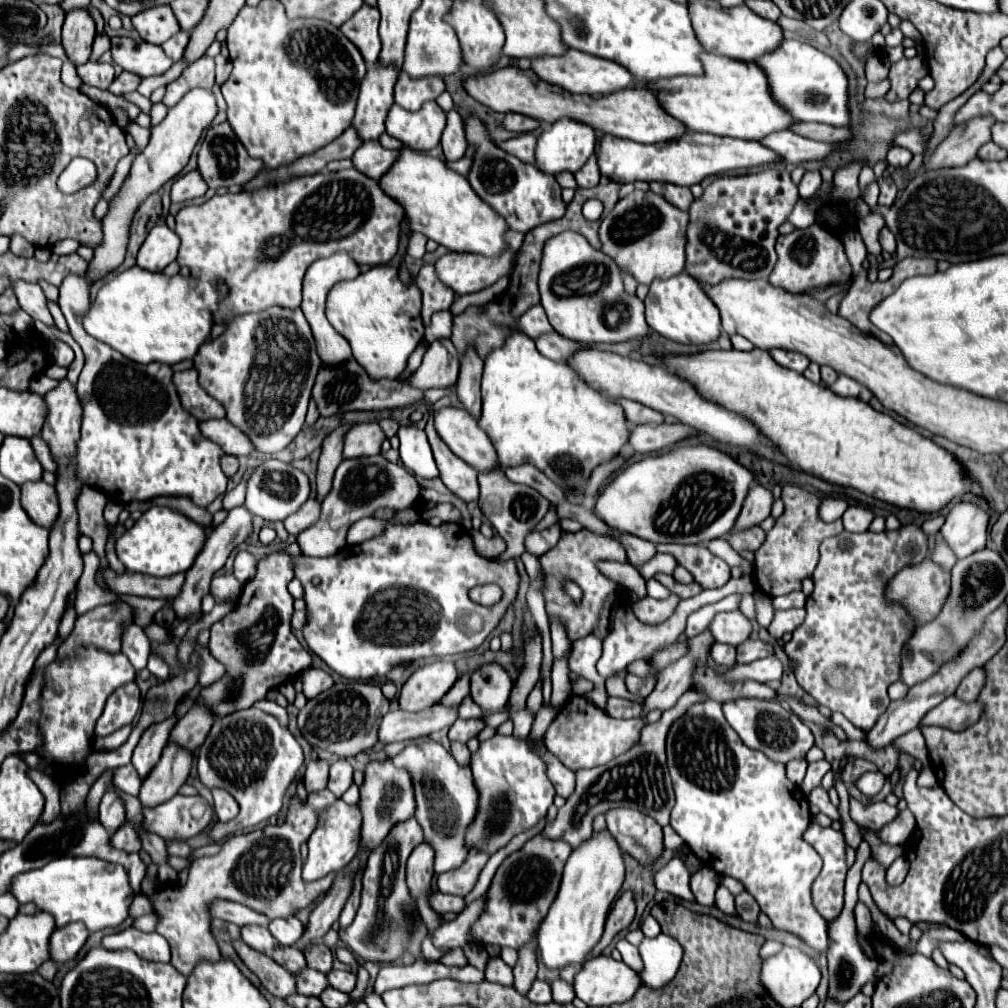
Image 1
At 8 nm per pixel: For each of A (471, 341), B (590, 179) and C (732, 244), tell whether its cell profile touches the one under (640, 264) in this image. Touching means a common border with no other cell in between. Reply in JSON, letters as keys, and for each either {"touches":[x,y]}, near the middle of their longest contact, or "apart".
{"A":{"touches":[598,234]},"B":"apart","C":{"touches":[686,241]}}

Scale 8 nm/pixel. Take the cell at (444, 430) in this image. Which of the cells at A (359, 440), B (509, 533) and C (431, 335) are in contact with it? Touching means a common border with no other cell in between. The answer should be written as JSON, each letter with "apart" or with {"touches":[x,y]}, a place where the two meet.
{"A":"apart","B":{"touches":[488,468]},"C":"apart"}

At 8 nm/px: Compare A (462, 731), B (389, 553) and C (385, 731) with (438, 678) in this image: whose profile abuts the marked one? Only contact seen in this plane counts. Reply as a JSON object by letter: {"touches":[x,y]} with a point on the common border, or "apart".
{"A":"apart","B":{"touches":[435,657]},"C":{"touches":[418,711]}}

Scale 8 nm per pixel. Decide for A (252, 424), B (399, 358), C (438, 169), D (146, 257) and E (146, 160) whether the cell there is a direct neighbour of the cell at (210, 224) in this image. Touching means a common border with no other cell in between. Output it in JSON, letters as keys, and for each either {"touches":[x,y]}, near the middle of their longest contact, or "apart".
{"A":{"touches":[261,311]},"B":{"touches":[379,264]},"C":{"touches":[392,198]},"D":{"touches":[180,242]},"E":"apart"}

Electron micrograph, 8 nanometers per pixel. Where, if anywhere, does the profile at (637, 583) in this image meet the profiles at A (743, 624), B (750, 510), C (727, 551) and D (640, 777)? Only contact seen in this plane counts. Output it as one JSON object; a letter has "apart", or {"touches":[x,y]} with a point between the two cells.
{"A":"apart","B":"apart","C":"apart","D":"apart"}

